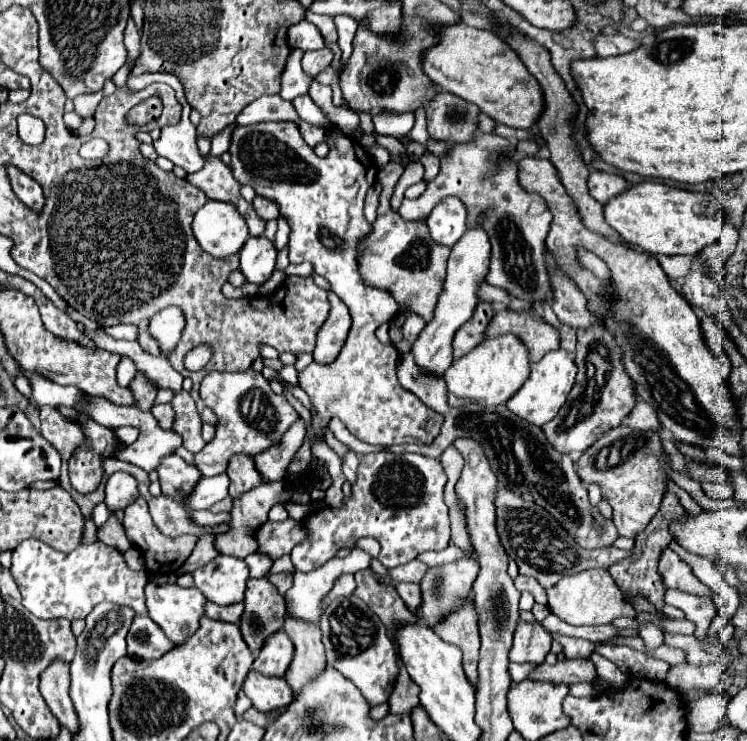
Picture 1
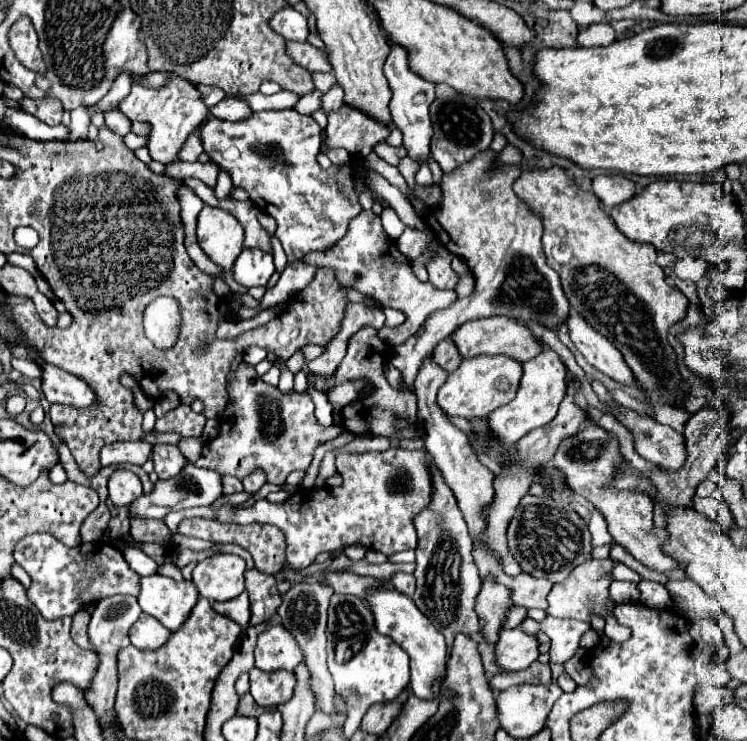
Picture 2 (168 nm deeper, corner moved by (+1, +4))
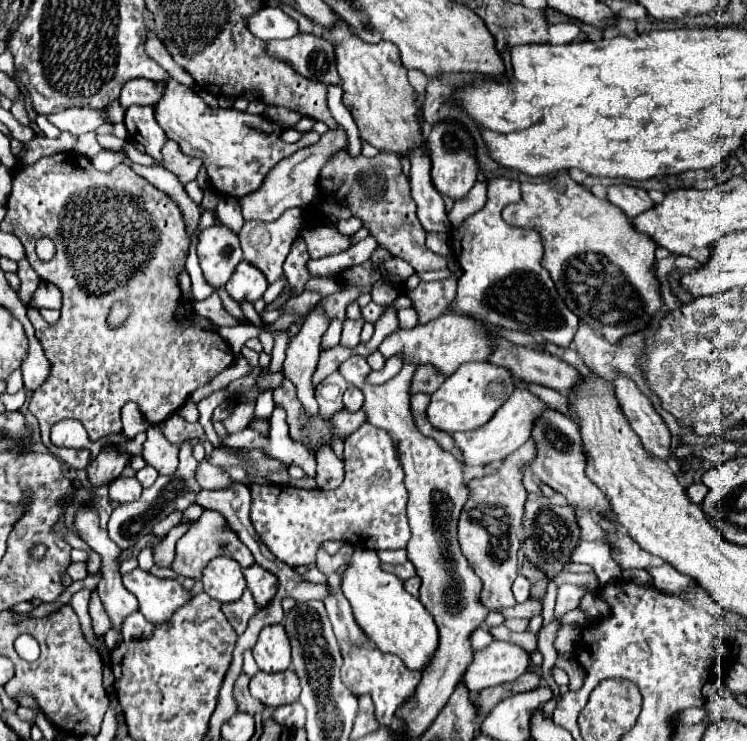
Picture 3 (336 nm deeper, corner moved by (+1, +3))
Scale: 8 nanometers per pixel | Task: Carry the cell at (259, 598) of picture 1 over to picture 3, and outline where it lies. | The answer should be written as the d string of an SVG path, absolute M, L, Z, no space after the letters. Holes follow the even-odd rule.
M252 564L244 570L248 590L252 592L258 608L266 608L278 590L278 578L268 570L262 570L258 564Z

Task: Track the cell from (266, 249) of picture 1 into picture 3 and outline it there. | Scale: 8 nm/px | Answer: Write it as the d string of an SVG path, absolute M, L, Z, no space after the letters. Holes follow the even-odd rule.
M240 262L232 278L226 282L226 290L236 302L240 300L254 302L266 292L266 288L268 288L266 276L256 266L250 266L246 262Z

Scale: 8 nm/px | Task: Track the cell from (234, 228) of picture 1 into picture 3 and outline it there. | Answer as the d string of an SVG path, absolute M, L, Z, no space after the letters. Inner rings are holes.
M224 224L204 228L196 246L200 266L210 286L218 288L228 282L238 262L242 262L242 250L238 236Z

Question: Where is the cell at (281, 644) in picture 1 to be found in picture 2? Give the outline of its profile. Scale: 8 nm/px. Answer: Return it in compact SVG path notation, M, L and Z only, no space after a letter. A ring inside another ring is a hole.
M270 625L256 645L256 667L262 671L292 671L302 661L302 651L294 637L282 625Z

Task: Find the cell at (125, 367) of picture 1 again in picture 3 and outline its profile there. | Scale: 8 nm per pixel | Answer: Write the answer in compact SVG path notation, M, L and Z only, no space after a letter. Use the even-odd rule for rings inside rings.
M128 402L122 408L122 424L124 424L124 434L128 438L134 438L138 432L144 432L150 426L150 422L142 416L138 404L134 402Z

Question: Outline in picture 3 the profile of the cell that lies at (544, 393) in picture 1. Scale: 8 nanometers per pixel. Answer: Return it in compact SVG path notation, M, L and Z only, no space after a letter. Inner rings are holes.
M516 388L514 394L500 406L500 410L486 422L482 428L472 430L472 432L458 432L452 434L456 440L456 446L464 454L466 466L484 466L490 462L500 462L514 450L518 450L532 434L536 420L548 410L546 402L542 402L536 394L532 394L528 388Z

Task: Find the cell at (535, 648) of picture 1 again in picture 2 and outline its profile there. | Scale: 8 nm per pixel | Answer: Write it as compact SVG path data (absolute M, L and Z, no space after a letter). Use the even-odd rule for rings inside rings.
M520 627L500 633L496 643L496 661L504 671L520 671L538 659L538 639L526 635Z

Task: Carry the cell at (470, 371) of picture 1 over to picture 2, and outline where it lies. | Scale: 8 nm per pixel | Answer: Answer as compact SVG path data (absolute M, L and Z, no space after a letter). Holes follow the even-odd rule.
M478 355L474 359L464 359L462 365L448 375L446 383L438 391L438 405L450 417L486 417L494 409L510 403L516 397L522 377L522 363L506 355Z

